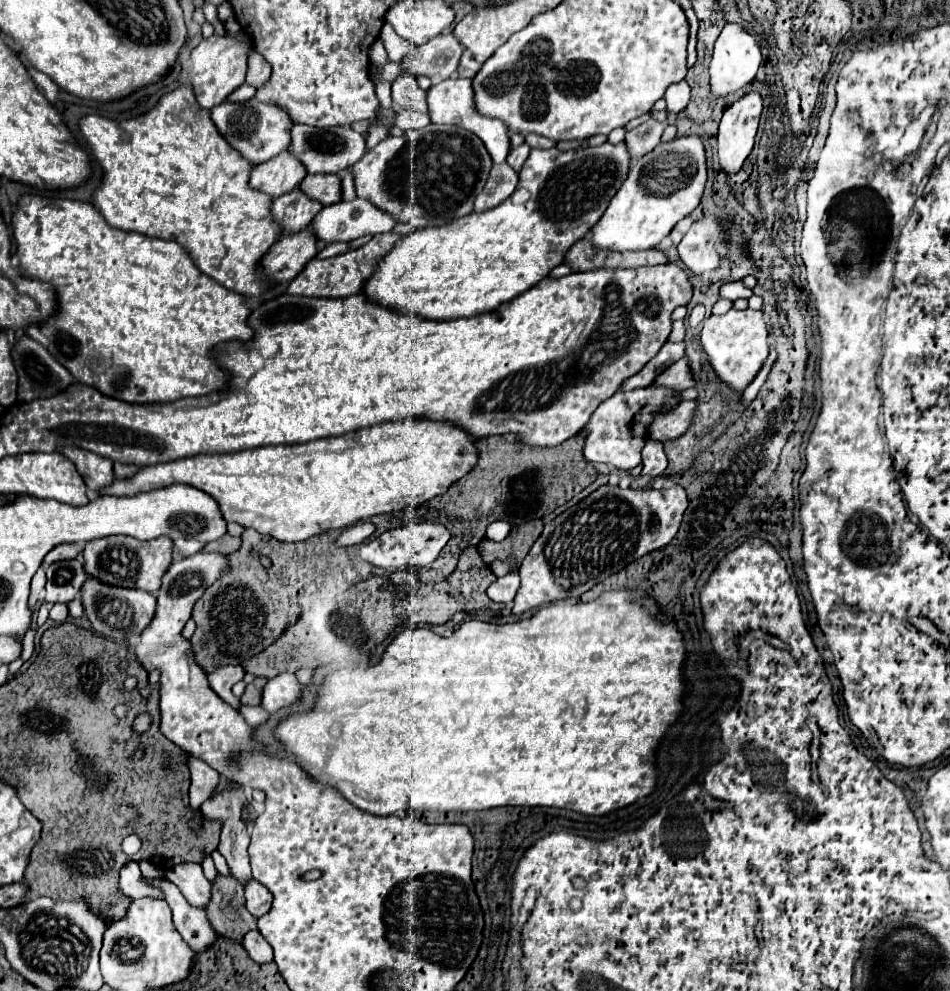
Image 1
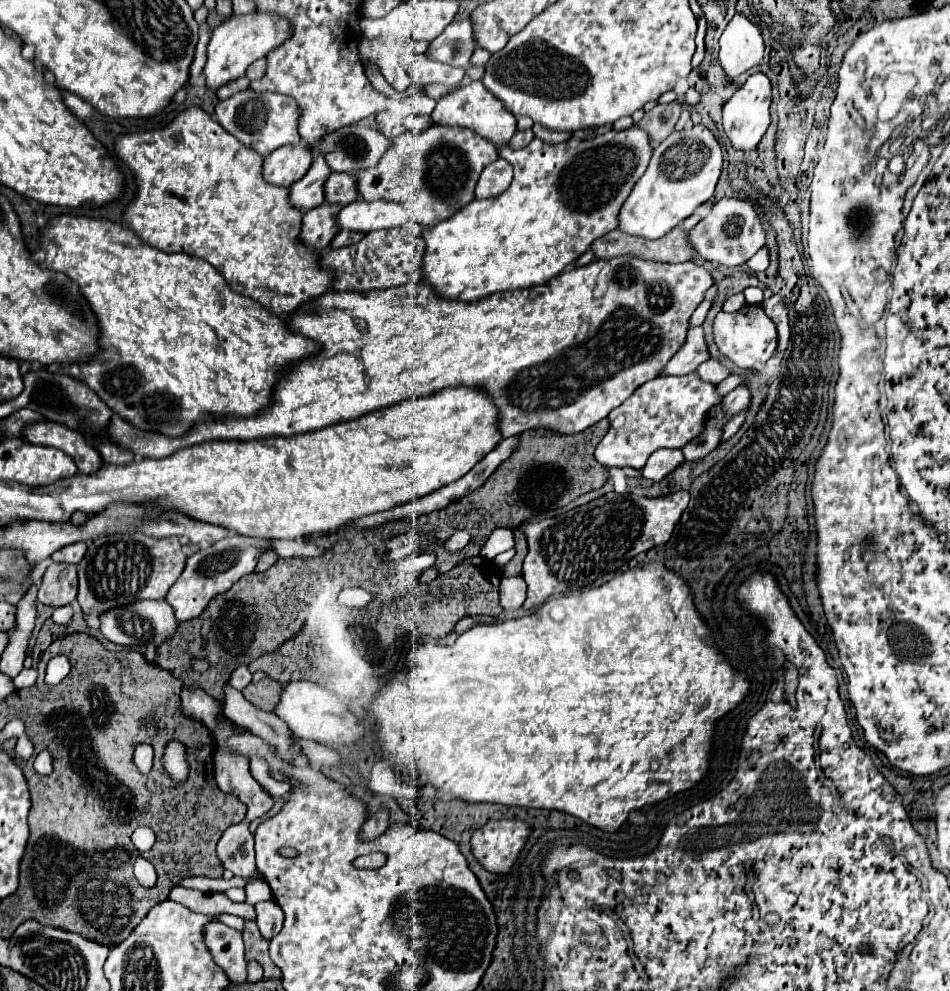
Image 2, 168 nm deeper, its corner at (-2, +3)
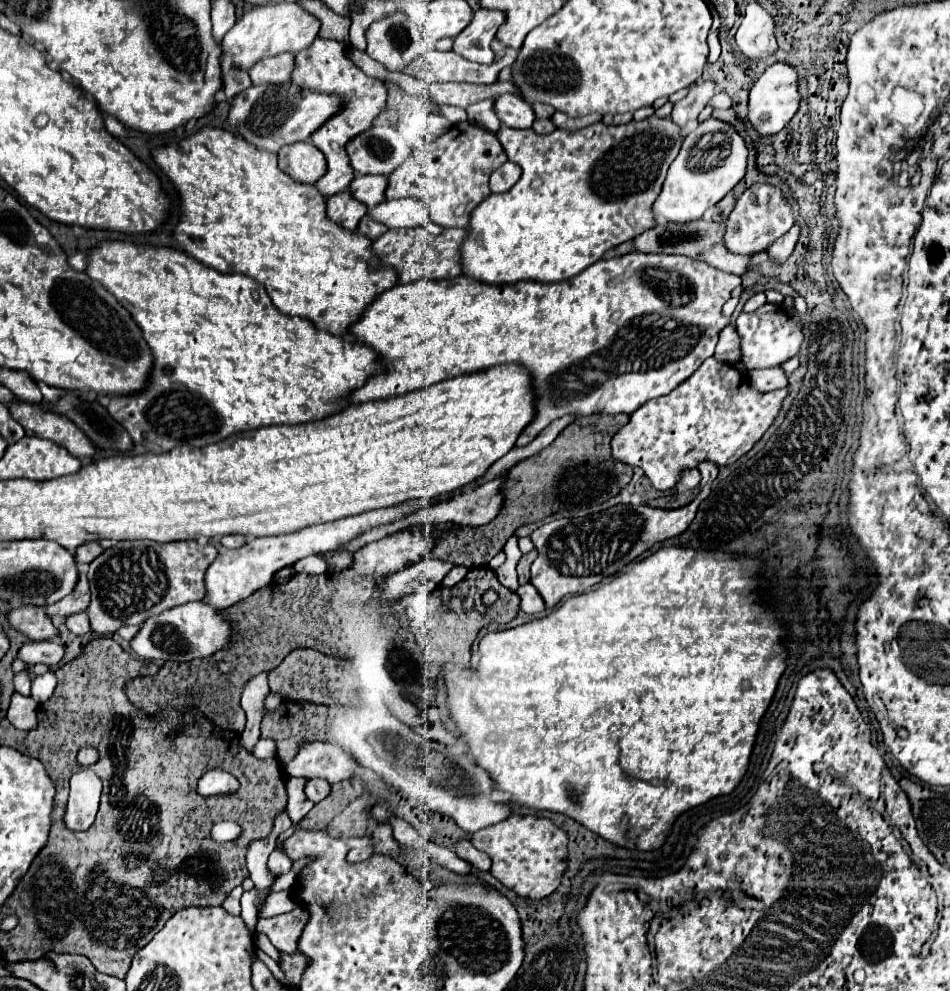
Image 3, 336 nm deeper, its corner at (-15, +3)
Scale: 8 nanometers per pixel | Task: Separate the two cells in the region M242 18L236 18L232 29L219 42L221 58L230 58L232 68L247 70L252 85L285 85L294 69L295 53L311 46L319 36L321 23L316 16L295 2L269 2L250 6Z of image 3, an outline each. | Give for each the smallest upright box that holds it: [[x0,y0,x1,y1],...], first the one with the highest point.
[[219,2,321,70],[248,52,295,85]]

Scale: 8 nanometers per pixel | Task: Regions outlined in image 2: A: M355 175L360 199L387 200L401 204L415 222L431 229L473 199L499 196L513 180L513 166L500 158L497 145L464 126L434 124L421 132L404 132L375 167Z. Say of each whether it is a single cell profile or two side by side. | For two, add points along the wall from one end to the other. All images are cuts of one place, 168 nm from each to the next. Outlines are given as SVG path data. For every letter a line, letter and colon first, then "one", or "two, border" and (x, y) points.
A: two, border (499, 156), (478, 176), (473, 192), (476, 196)

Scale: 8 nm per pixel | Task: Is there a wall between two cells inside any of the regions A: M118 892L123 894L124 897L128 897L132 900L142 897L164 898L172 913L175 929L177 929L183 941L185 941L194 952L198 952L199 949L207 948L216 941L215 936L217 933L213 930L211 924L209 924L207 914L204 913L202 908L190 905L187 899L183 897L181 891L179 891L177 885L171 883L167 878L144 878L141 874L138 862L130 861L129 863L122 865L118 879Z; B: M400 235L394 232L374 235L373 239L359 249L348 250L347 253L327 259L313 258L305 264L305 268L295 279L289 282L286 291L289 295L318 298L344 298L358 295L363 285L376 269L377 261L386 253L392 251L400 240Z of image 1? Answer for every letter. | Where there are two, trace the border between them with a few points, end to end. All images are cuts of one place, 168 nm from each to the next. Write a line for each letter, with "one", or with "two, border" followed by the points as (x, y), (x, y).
A: two, border (144, 878), (143, 880), (154, 886), (163, 897)
B: one

